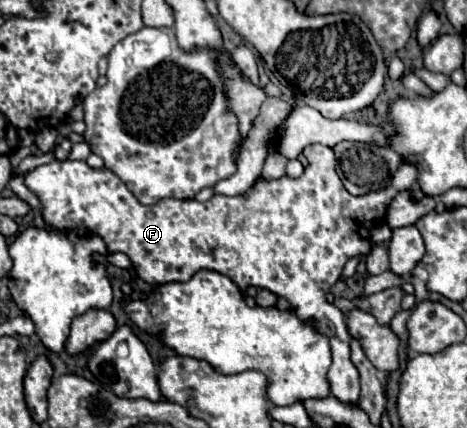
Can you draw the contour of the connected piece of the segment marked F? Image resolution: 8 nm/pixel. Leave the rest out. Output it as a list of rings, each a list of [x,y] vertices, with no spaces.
[[[308,145],[306,147],[308,167],[304,175],[298,179],[280,177],[274,181],[258,179],[256,185],[240,197],[226,197],[214,195],[210,201],[198,203],[194,199],[162,199],[156,205],[142,205],[138,199],[128,191],[128,187],[108,169],[92,169],[86,161],[52,161],[40,165],[24,177],[26,187],[40,199],[42,203],[42,219],[58,231],[72,231],[76,229],[82,233],[92,233],[102,237],[108,251],[122,251],[130,257],[132,265],[138,271],[138,277],[150,285],[162,285],[172,281],[188,281],[200,269],[218,271],[228,275],[240,289],[248,285],[268,289],[278,297],[290,301],[294,313],[302,317],[302,321],[314,321],[322,333],[330,339],[332,347],[332,367],[328,369],[330,393],[346,403],[358,403],[360,397],[360,381],[358,369],[350,361],[350,335],[346,329],[346,321],[340,309],[326,301],[326,293],[338,281],[342,267],[348,259],[358,255],[368,255],[372,249],[370,229],[376,223],[386,221],[386,209],[390,201],[404,189],[416,181],[418,171],[410,163],[402,163],[398,173],[390,179],[386,189],[378,189],[374,193],[366,193],[362,197],[354,197],[342,185],[336,167],[334,167],[334,151],[324,145]]]

